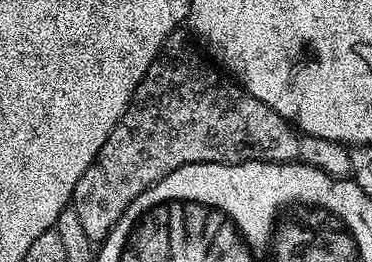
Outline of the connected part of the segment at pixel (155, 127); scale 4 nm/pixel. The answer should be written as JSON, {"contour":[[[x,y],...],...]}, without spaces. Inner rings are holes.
{"contour":[[[182,28],[170,33],[144,80],[140,80],[124,116],[112,128],[108,140],[104,140],[104,148],[100,148],[96,160],[84,176],[76,180],[72,208],[80,216],[84,232],[88,232],[96,244],[101,244],[112,228],[116,228],[136,196],[149,194],[152,187],[164,180],[164,176],[176,172],[176,168],[205,162],[292,162],[298,158],[299,131],[284,116],[268,108],[264,100],[256,100],[256,96],[249,94],[245,86],[239,86],[233,77],[223,73],[192,38],[190,43],[189,37],[191,35]]]}

